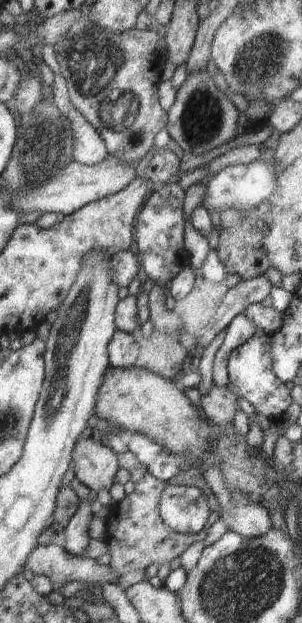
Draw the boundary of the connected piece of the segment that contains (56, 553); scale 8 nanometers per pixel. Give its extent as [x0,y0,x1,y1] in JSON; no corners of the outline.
[24,542,120,591]

